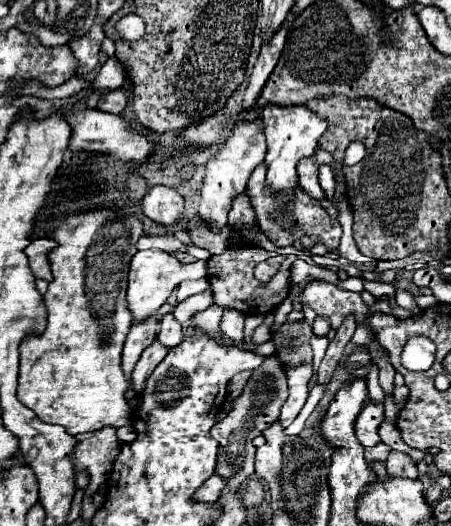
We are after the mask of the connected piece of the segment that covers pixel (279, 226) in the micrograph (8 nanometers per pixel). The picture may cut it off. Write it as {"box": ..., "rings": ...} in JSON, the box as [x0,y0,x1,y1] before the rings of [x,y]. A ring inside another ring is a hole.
{"box":[245,162,341,252],"rings":[[[261,162],[261,166],[257,166],[257,170],[253,170],[251,178],[249,178],[249,186],[245,190],[249,194],[249,200],[253,202],[253,210],[257,214],[257,228],[277,246],[295,246],[301,242],[301,238],[309,236],[313,240],[313,244],[323,244],[325,248],[329,248],[331,252],[339,248],[339,240],[341,240],[341,226],[337,220],[333,220],[325,208],[319,204],[319,200],[313,200],[305,194],[305,190],[301,190],[301,186],[297,186],[297,190],[293,192],[291,198],[277,198],[277,194],[271,194],[265,200],[265,164]]]}

